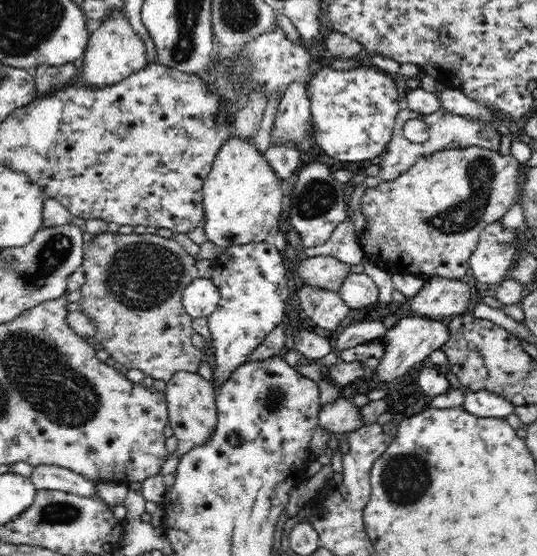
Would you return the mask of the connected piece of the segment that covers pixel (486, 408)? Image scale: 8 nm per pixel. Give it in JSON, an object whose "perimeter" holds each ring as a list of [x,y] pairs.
{"perimeter":[[[486,390],[468,391],[465,394],[465,403],[462,407],[477,417],[506,418],[514,413],[514,406],[509,401]]]}

